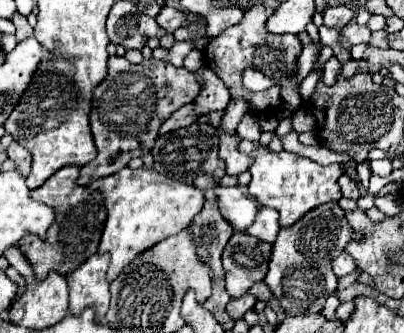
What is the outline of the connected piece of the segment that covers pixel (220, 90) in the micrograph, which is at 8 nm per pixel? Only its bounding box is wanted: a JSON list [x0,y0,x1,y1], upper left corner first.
[194,67,230,115]

